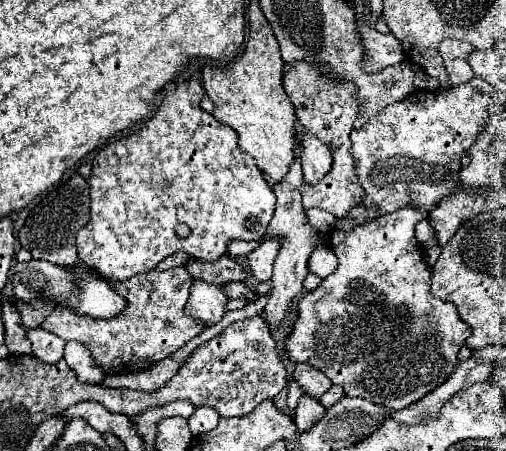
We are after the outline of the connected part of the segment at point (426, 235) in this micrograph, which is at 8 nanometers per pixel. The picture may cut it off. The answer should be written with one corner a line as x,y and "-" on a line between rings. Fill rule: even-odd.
422,220
422,222
416,226
416,238
418,238
418,242
420,242
424,248
432,248
432,246
436,246
434,230
430,230
428,220

